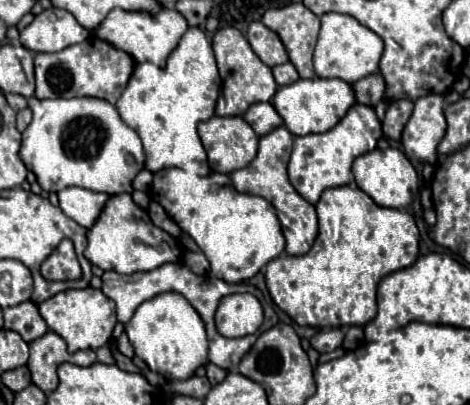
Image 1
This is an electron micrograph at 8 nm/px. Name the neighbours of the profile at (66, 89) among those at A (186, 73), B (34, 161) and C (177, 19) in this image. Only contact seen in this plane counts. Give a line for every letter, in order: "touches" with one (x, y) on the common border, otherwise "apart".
A: touches (126, 84)
B: touches (75, 96)
C: touches (116, 47)

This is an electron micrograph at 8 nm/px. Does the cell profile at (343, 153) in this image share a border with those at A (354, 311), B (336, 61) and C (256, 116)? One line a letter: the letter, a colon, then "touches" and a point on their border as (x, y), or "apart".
A: touches (331, 188)
B: apart
C: apart

